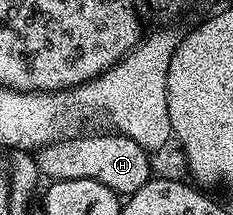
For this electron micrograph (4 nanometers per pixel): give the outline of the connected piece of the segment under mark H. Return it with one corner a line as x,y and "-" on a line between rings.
107,131
96,133
93,137
85,135
69,136
67,141
55,141
46,147
35,150
34,156
39,176
49,181
62,179
94,179
94,183
106,183
110,191
121,195
131,195
150,180
148,173
149,150
143,149
125,133

